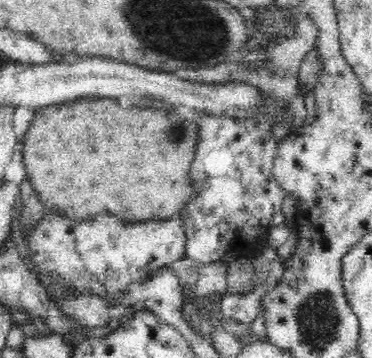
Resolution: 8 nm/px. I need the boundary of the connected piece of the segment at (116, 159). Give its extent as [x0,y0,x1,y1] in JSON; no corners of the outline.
[22,96,198,223]

